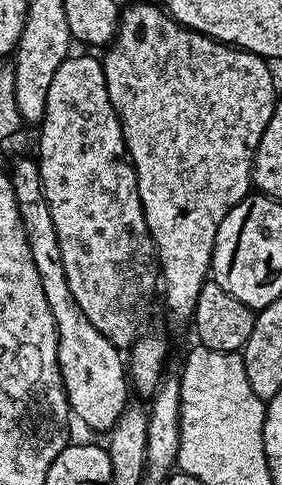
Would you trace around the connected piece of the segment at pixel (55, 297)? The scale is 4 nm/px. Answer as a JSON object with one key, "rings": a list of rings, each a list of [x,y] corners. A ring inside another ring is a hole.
{"rings":[[[46,209],[21,212],[21,224],[25,238],[31,247],[35,269],[43,286],[44,299],[51,310],[57,328],[57,362],[61,368],[60,384],[65,385],[65,397],[73,413],[89,429],[112,431],[121,420],[125,406],[130,404],[131,382],[127,376],[127,361],[122,350],[115,348],[111,339],[103,335],[87,318],[67,284],[63,268],[62,252],[59,250],[51,215]]]}

